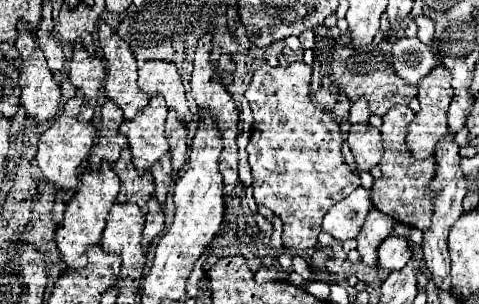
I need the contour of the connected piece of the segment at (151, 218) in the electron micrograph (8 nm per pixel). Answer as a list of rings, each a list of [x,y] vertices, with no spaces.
[[[150,198],[148,206],[150,206],[150,212],[146,214],[146,226],[144,226],[144,232],[142,232],[142,246],[144,246],[144,250],[150,248],[150,244],[154,242],[154,238],[164,228],[164,212],[162,212],[158,200]]]

